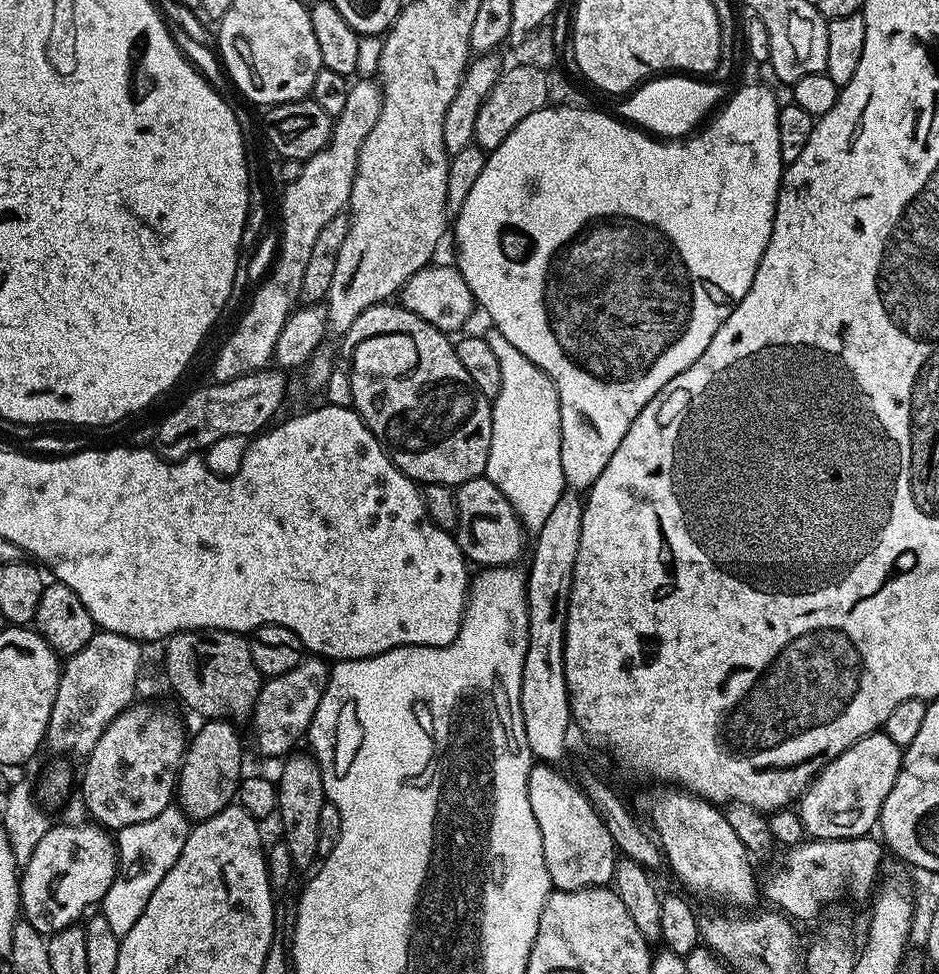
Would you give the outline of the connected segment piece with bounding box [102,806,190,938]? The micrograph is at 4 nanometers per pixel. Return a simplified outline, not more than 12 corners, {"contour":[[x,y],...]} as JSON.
{"contour":[[170,806],[115,833],[102,901],[123,937],[178,862],[190,817]]}

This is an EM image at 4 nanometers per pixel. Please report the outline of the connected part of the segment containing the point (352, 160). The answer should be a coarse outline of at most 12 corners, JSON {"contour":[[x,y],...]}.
{"contour":[[350,87],[328,145],[280,200],[280,257],[251,293],[213,381],[273,363],[314,241],[347,209],[382,89]]}

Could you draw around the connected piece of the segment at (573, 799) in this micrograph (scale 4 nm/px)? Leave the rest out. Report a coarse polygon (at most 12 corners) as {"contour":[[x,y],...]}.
{"contour":[[536,762],[530,810],[552,887],[611,885],[614,839],[579,783]]}

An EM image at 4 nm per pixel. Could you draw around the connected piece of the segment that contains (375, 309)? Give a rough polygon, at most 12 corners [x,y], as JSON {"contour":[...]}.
{"contour":[[385,302],[343,333],[351,407],[421,485],[484,475],[492,406]]}

